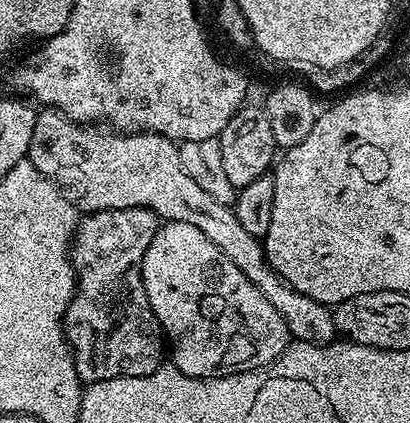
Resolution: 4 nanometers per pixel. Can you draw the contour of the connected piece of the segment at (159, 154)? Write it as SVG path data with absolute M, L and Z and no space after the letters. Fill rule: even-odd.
M46 108L36 120L28 160L44 177L51 178L68 192L70 201L86 214L143 206L153 210L162 222L183 222L200 228L200 232L268 296L272 308L284 316L291 339L323 344L335 341L333 309L312 300L312 296L304 296L274 271L266 258L263 239L252 236L252 232L240 225L233 206L212 200L212 196L184 172L180 152L171 139L145 132L107 132L94 124L71 122L58 110Z

